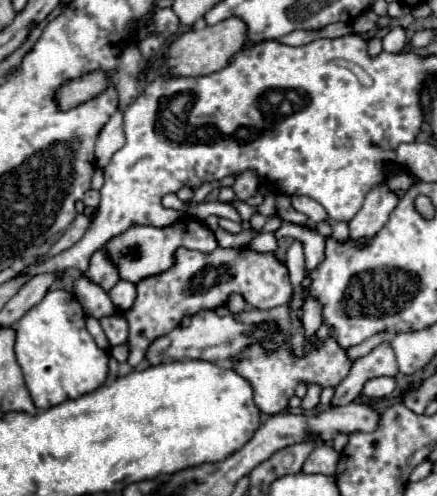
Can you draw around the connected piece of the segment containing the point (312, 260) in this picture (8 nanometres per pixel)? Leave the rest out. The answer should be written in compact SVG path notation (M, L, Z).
M283 221L280 230L274 232L276 238L282 237L294 238L294 240L300 240L304 244L305 255L305 277L302 280L302 296L304 300L310 296L308 294L308 288L310 288L310 272L314 272L318 265L324 260L324 246L326 246L326 238L312 232L312 230L306 230L302 226L294 226L294 223Z

